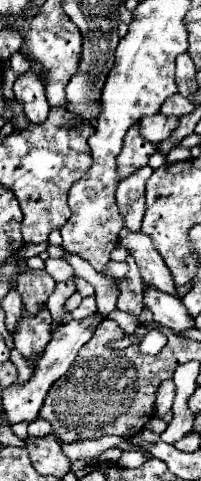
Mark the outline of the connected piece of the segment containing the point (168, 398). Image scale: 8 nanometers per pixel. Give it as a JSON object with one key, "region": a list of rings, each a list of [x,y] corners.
{"region":[[[164,380],[158,384],[158,392],[156,392],[156,414],[164,416],[166,412],[170,412],[172,400],[174,400],[174,382],[172,380]]]}

